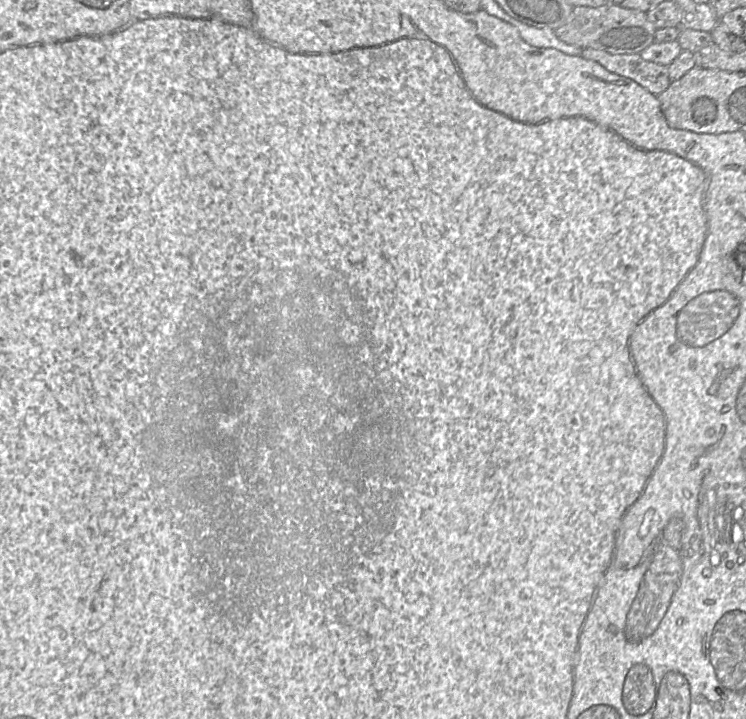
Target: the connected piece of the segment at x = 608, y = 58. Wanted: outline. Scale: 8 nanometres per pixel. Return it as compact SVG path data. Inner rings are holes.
M585 48L581 56L598 62L609 72L632 79L656 97L671 84L668 66L646 61L640 54L610 54Z

